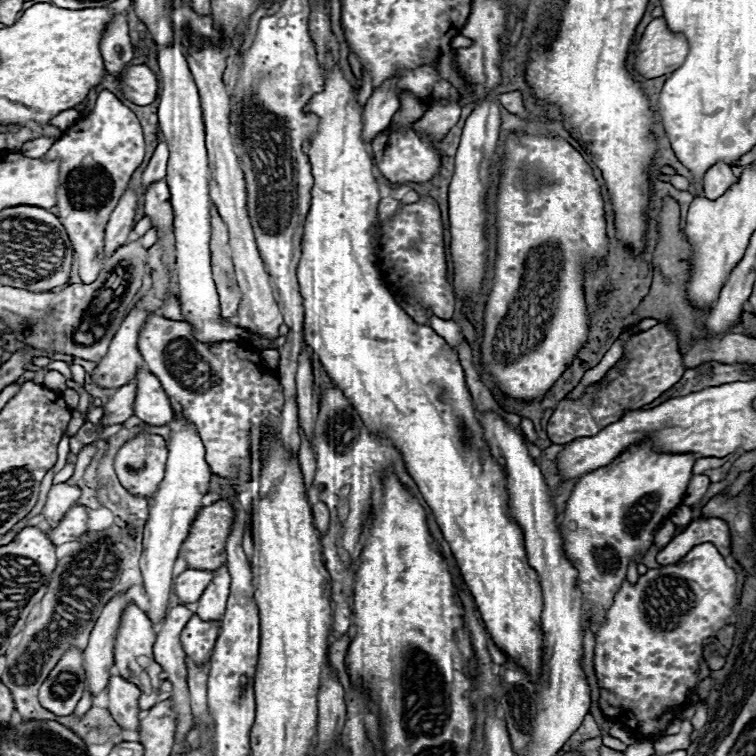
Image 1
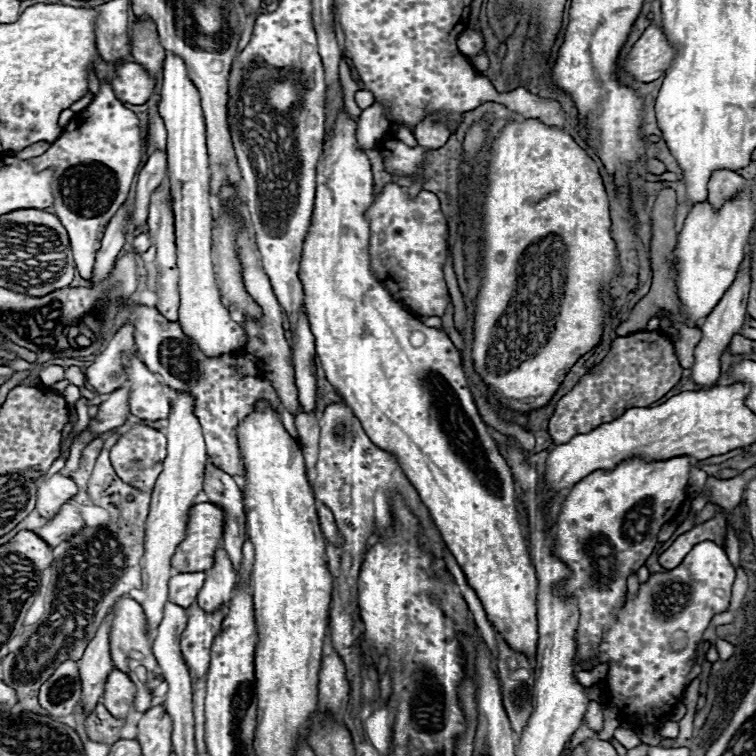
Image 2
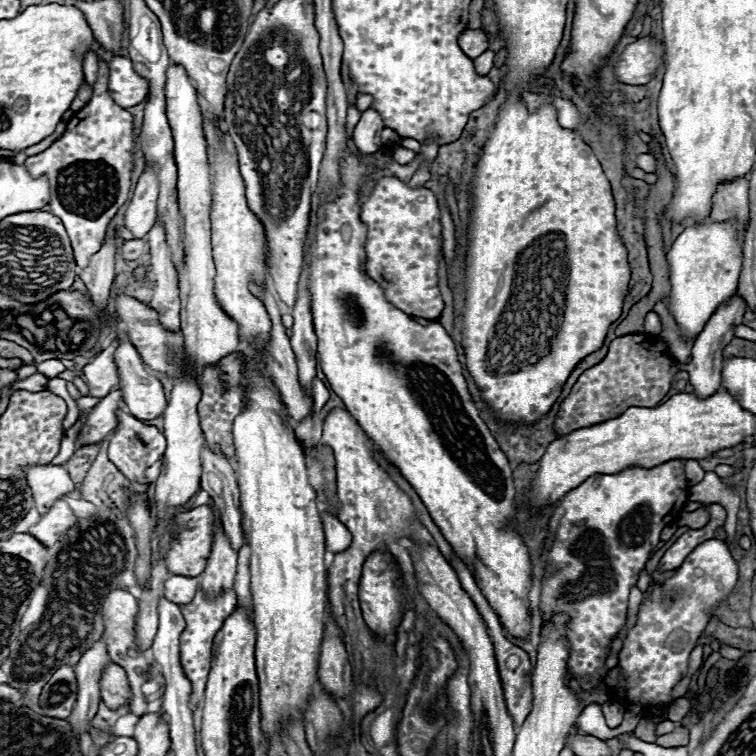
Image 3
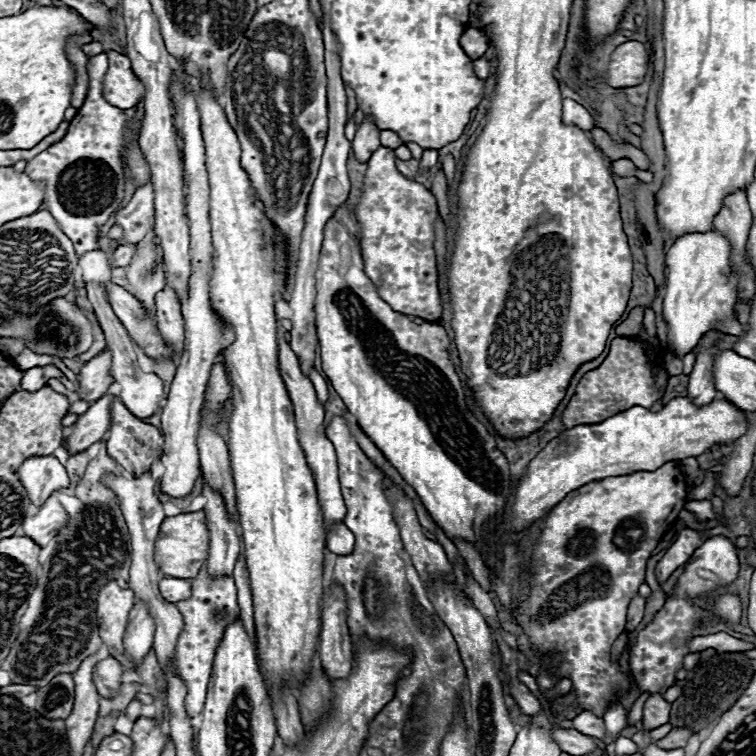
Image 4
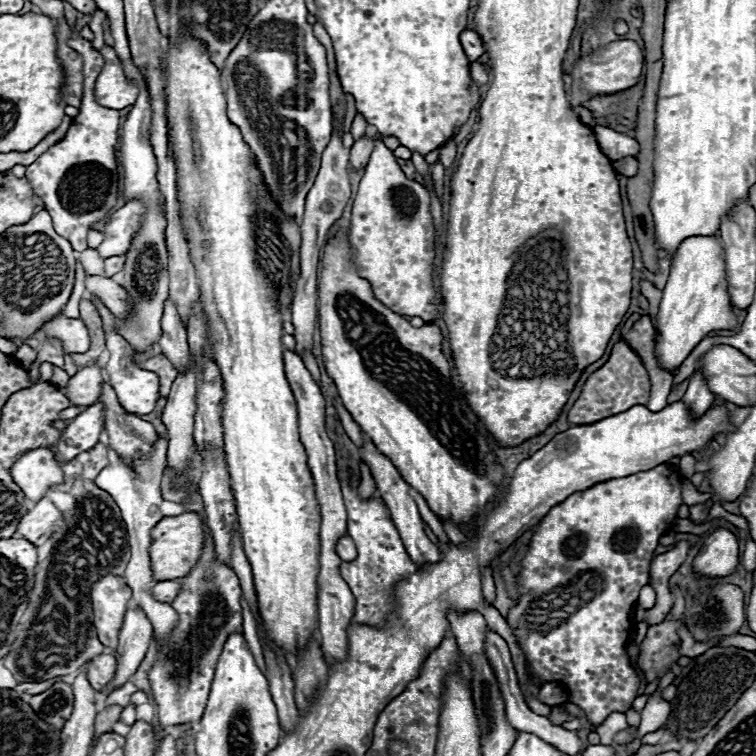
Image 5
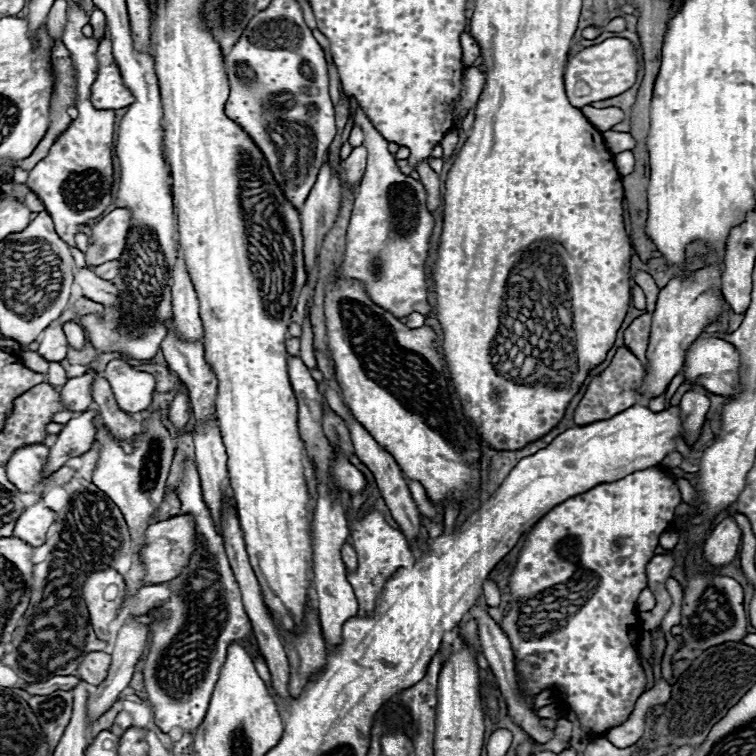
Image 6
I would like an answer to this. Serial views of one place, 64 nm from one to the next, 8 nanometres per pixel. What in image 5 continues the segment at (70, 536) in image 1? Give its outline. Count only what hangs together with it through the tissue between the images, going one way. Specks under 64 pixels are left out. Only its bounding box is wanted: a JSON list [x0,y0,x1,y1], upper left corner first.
[18,498,62,546]

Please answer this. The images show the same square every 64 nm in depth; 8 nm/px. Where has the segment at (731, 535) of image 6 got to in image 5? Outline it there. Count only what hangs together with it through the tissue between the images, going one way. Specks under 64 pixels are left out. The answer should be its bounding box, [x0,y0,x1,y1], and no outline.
[694,528,738,576]

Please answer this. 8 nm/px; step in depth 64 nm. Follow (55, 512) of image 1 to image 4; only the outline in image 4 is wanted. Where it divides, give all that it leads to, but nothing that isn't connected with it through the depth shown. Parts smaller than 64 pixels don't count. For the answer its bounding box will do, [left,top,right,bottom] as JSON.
[16,456,70,506]

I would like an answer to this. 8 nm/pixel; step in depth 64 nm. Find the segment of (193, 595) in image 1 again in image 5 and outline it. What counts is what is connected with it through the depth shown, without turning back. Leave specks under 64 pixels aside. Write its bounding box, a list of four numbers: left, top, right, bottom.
[150,580,180,604]

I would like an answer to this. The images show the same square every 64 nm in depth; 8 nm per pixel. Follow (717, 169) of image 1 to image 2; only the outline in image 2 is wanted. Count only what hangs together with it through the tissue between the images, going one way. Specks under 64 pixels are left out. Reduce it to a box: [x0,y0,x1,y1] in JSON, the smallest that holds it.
[708,170,746,210]

